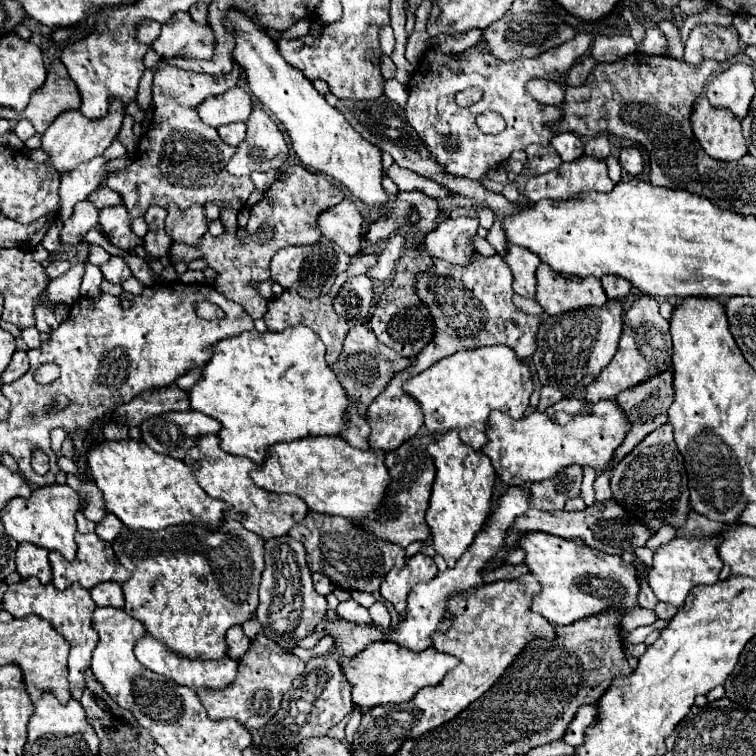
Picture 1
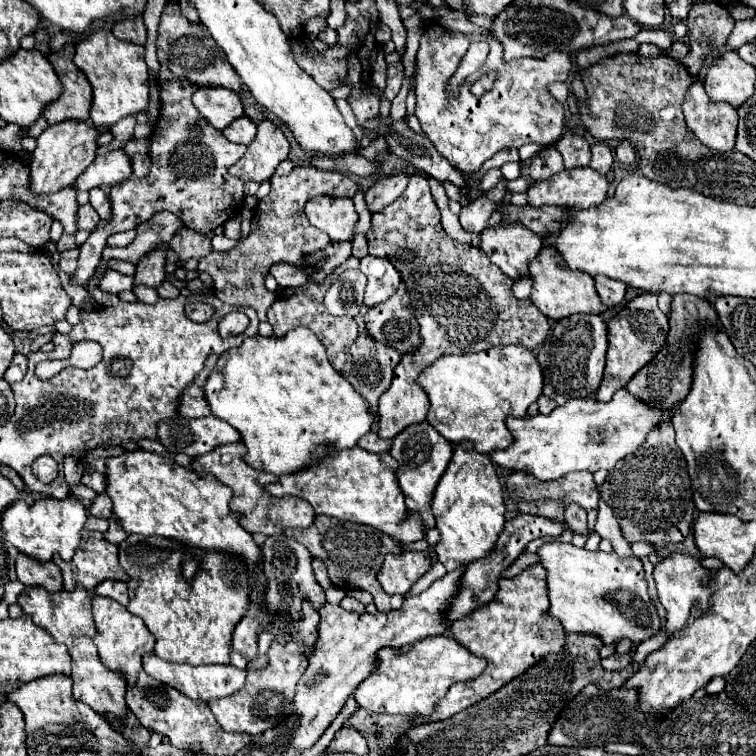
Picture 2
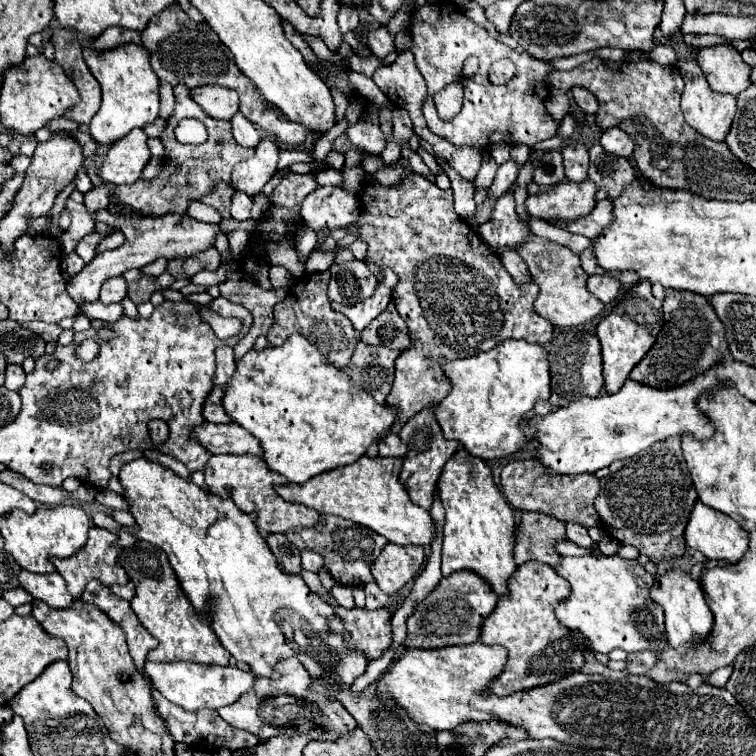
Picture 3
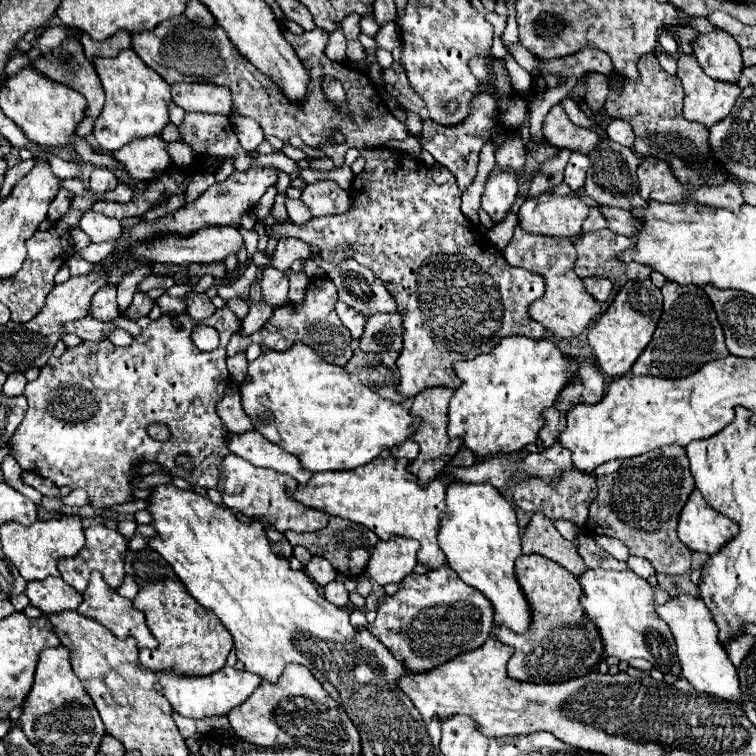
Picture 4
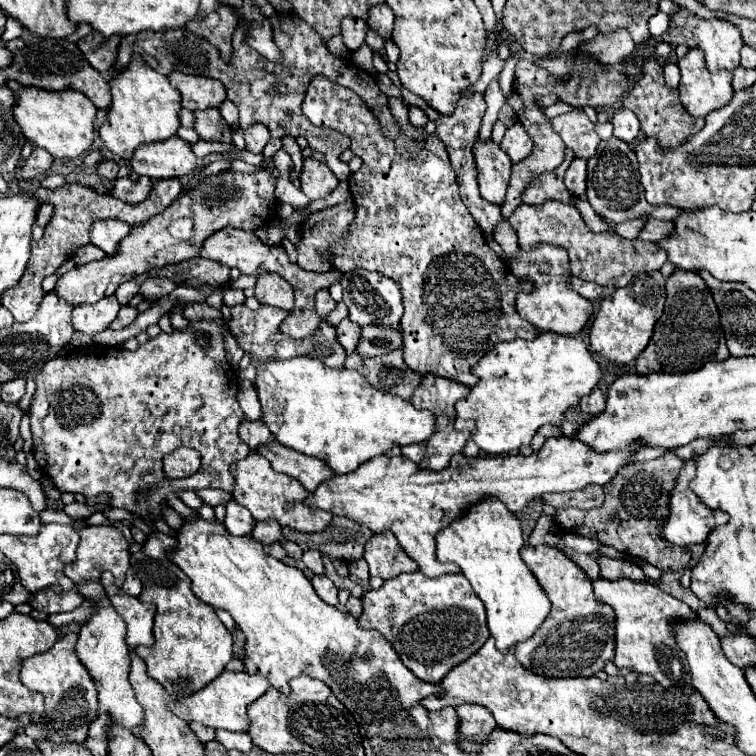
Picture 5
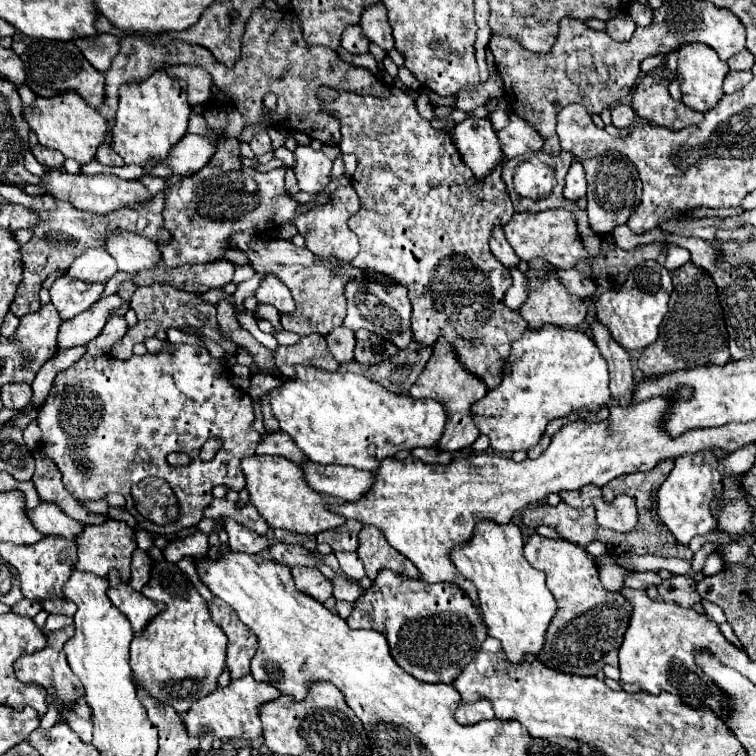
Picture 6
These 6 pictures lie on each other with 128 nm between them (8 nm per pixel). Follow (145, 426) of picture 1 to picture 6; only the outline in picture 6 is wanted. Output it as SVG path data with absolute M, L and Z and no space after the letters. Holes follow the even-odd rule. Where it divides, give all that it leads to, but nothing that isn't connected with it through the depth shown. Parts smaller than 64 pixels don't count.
M316 462L304 464L304 478L316 492L340 496L348 502L360 500L376 480L376 474L368 470L356 470L352 466L320 466Z

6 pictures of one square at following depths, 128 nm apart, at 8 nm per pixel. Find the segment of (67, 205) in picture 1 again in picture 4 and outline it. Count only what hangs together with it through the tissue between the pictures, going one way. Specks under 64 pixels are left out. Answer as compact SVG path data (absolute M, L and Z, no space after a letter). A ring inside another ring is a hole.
M150 136L148 140L136 140L136 144L120 148L120 152L114 152L112 156L126 166L132 180L154 180L174 164L166 144L168 142L160 136Z

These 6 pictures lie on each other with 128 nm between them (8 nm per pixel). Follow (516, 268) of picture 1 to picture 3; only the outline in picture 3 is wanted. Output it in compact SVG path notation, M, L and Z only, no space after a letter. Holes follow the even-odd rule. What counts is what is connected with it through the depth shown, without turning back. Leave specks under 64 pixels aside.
M512 190L504 192L494 208L492 208L492 220L484 222L480 228L478 228L478 234L484 238L484 242L494 250L498 252L502 246L518 246L526 240L528 232L526 232L526 226L520 222L518 214L514 212L514 194Z

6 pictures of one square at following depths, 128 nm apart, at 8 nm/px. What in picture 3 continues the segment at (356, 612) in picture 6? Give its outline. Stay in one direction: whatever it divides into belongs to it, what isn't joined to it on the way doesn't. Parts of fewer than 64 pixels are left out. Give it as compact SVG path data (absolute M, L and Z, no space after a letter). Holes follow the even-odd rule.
M456 572L452 576L442 576L436 588L424 598L412 616L408 618L406 648L444 648L444 646L468 646L480 642L480 632L484 620L494 612L498 596L488 592L484 580L476 580L472 572Z

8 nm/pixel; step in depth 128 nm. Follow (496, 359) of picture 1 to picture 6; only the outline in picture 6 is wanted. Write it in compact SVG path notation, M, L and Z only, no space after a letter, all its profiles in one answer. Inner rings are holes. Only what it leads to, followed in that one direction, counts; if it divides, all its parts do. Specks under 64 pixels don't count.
M548 324L540 330L528 328L520 340L512 342L512 350L508 356L508 364L504 368L504 376L498 388L490 390L482 400L474 404L474 422L482 434L490 438L490 448L500 452L516 452L528 450L540 442L546 432L546 424L554 418L568 416L576 410L592 410L598 412L602 406L608 406L608 364L594 340L578 330L578 328L562 328Z

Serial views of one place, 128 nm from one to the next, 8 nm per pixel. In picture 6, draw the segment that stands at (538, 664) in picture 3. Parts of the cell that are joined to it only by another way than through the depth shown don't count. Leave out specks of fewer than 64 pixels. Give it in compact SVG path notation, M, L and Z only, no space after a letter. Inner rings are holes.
M532 534L526 542L524 556L536 570L546 574L548 590L558 602L558 612L546 632L546 646L538 660L554 670L580 676L594 676L606 664L618 666L618 650L632 618L632 604L618 592L608 592L600 584L596 558L578 544L538 534Z

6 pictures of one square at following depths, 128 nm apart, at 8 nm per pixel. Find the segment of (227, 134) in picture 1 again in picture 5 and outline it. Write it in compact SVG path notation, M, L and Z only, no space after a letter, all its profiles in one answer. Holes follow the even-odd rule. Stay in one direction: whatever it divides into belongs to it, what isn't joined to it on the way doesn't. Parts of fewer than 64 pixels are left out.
M254 124L244 132L244 138L246 138L246 150L260 154L270 140L270 132L268 128L264 128L264 124Z

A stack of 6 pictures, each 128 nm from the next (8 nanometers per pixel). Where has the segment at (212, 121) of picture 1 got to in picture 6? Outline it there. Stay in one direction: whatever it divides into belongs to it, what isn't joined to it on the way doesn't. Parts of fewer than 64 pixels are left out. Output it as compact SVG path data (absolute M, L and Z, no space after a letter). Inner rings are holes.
M170 66L168 74L186 82L187 99L190 104L200 104L210 98L212 92L212 78L208 78L202 68L196 66Z

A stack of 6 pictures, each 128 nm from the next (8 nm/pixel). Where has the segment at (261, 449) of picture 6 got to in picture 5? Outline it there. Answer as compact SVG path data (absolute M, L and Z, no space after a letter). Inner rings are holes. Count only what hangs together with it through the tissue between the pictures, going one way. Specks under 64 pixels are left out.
M244 420L244 428L240 428L240 436L244 442L250 444L252 450L258 450L258 448L266 446L268 442L276 442L274 434L264 426L262 420L258 420L258 422Z

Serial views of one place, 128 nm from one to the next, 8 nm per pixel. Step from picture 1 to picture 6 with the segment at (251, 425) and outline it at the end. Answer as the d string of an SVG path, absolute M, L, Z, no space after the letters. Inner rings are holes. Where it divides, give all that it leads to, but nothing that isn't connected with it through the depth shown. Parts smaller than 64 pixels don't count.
M298 366L296 376L286 380L284 386L270 392L272 412L280 422L280 428L292 436L296 446L318 464L342 464L360 470L376 470L384 458L396 456L400 450L412 450L416 446L436 446L444 434L446 412L430 398L414 400L412 396L392 394L378 382L368 380L362 374L352 372L324 372L312 366Z

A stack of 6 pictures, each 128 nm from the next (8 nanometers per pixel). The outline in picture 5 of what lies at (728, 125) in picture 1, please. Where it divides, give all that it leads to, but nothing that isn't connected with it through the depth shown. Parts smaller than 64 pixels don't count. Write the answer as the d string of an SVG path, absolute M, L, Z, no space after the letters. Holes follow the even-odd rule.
M690 48L688 54L678 60L678 68L682 72L678 88L680 100L692 116L706 116L732 98L732 74L728 70L712 74L704 64L704 52L698 48Z

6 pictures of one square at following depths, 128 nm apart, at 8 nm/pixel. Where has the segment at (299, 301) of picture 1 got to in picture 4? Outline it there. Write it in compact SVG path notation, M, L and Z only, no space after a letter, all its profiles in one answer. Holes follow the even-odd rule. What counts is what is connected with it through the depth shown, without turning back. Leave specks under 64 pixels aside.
M328 276L310 280L304 304L274 308L270 320L258 332L250 334L250 336L242 336L240 330L234 332L226 346L227 358L238 354L238 352L244 352L254 342L260 344L262 350L280 350L280 352L284 352L286 348L292 348L294 344L300 342L300 344L310 346L326 362L336 364L336 366L346 366L346 362L352 356L352 348L350 348L352 338L348 336L348 330L344 328L344 324L340 322L340 318L334 310L336 300L338 300L338 292L336 292L336 286L332 284L332 280Z

